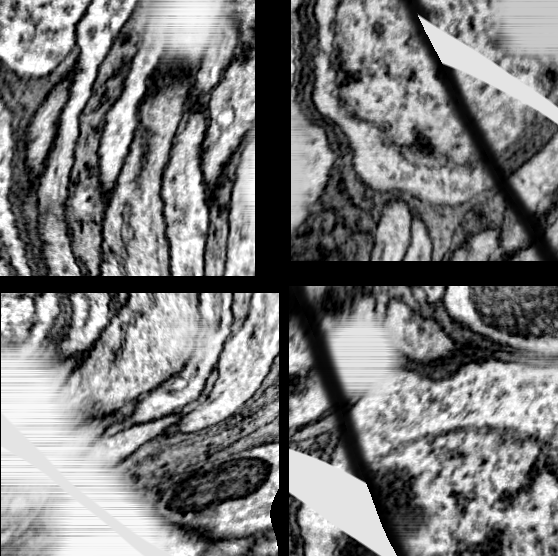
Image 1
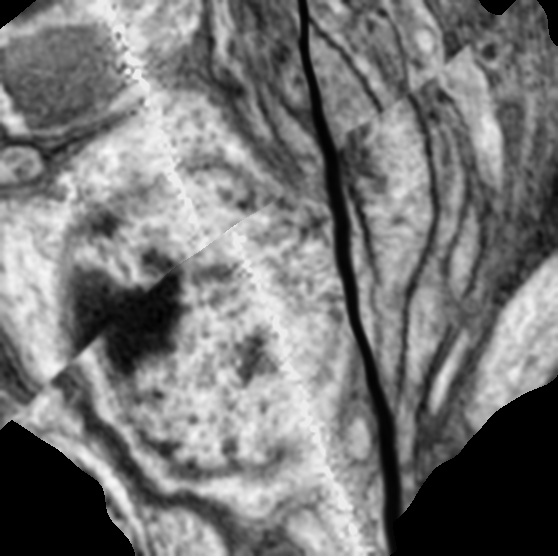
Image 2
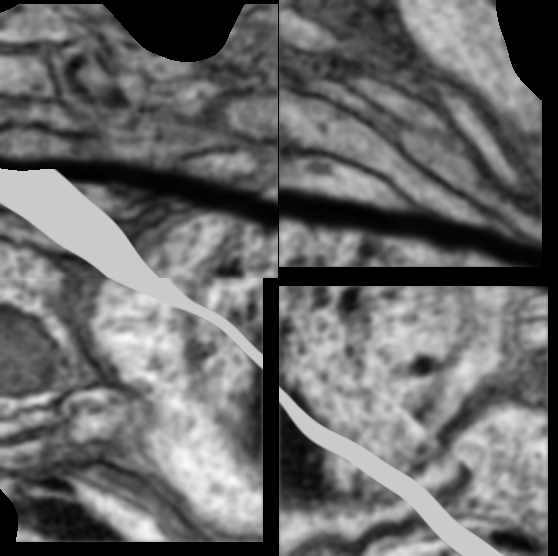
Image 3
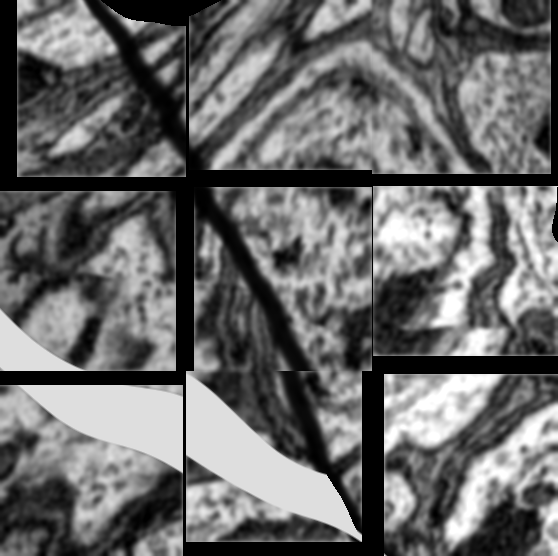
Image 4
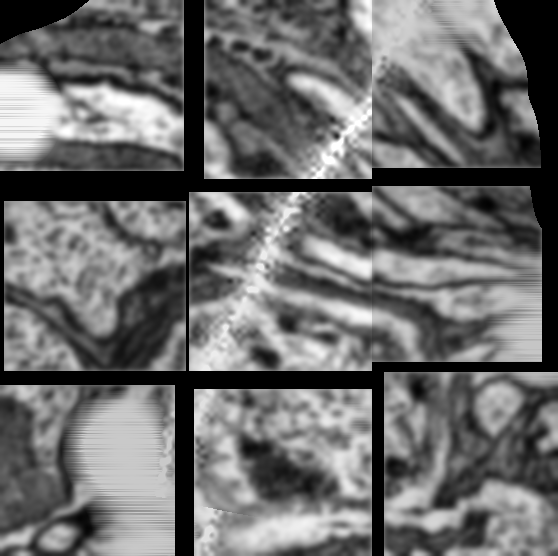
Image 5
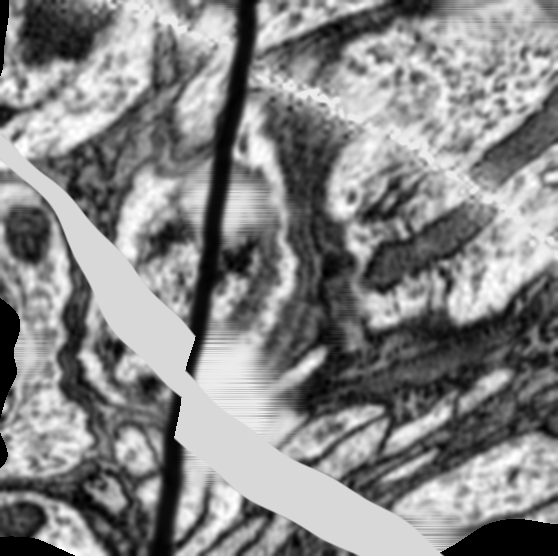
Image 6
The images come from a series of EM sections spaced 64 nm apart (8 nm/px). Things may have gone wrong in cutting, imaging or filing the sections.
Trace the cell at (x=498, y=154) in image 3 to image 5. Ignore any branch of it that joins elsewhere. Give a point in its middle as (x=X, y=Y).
(x=435, y=136)

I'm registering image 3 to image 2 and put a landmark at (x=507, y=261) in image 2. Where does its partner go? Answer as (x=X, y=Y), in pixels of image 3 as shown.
(x=383, y=50)

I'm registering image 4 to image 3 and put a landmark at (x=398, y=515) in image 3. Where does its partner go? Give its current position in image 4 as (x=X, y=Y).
(x=491, y=216)

